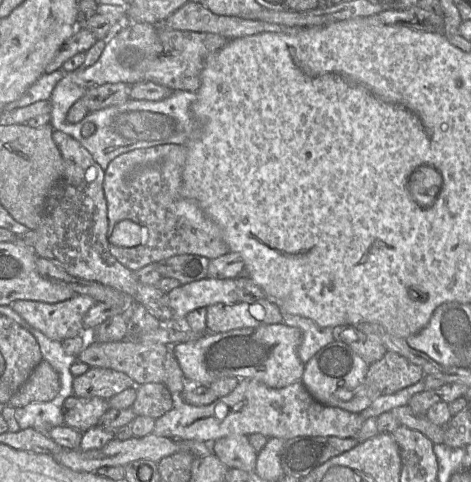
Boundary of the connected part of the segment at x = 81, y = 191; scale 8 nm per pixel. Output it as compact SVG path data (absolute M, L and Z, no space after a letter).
M54 130L52 139L63 159L63 172L59 180L50 190L45 201L43 215L37 232L34 252L38 257L48 259L72 276L92 280L128 294L134 301L142 304L161 324L173 322L173 311L168 296L157 286L140 283L135 273L119 263L109 252L107 239L108 218L107 202L103 191L103 170L92 158L91 154L74 138L59 130Z

